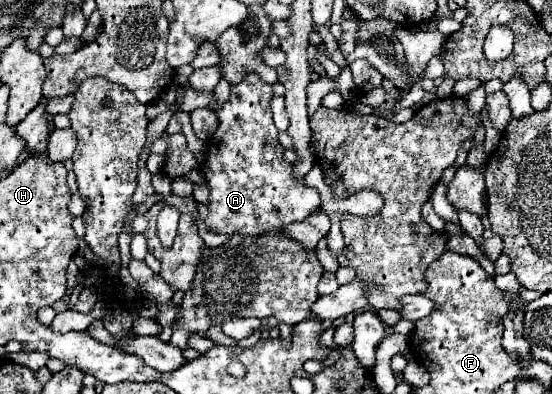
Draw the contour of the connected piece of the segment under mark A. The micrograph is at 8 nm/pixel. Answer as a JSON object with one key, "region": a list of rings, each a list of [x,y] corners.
{"region":[[[245,75],[241,83],[231,85],[229,99],[217,109],[219,127],[209,141],[207,161],[203,163],[203,173],[207,179],[209,195],[209,217],[205,219],[207,227],[219,233],[239,233],[239,235],[263,235],[283,225],[303,221],[313,211],[319,209],[319,193],[313,187],[307,187],[301,179],[293,177],[293,165],[283,159],[283,147],[277,143],[277,129],[271,117],[271,85],[261,81],[259,75]]]}

